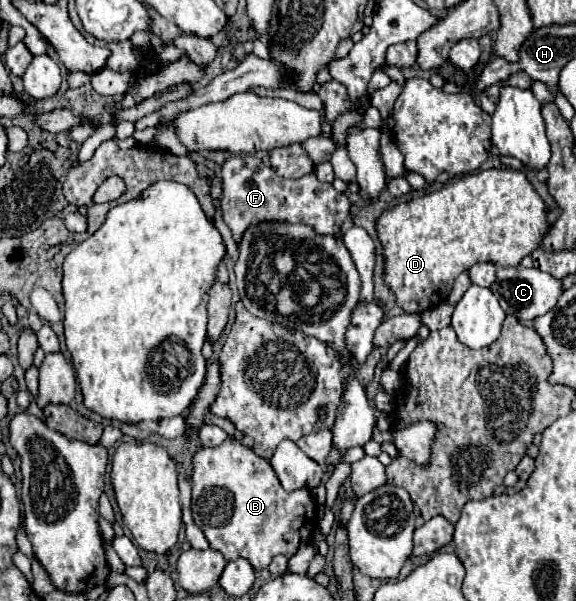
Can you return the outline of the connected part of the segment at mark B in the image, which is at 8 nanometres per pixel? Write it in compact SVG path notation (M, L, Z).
M228 438L216 448L200 448L192 458L192 518L194 524L204 532L212 550L224 554L224 558L236 560L246 558L256 570L268 568L272 556L284 554L292 556L302 542L310 542L316 526L316 502L308 488L286 492L274 474L270 462L260 458L252 448L246 448L236 438Z

